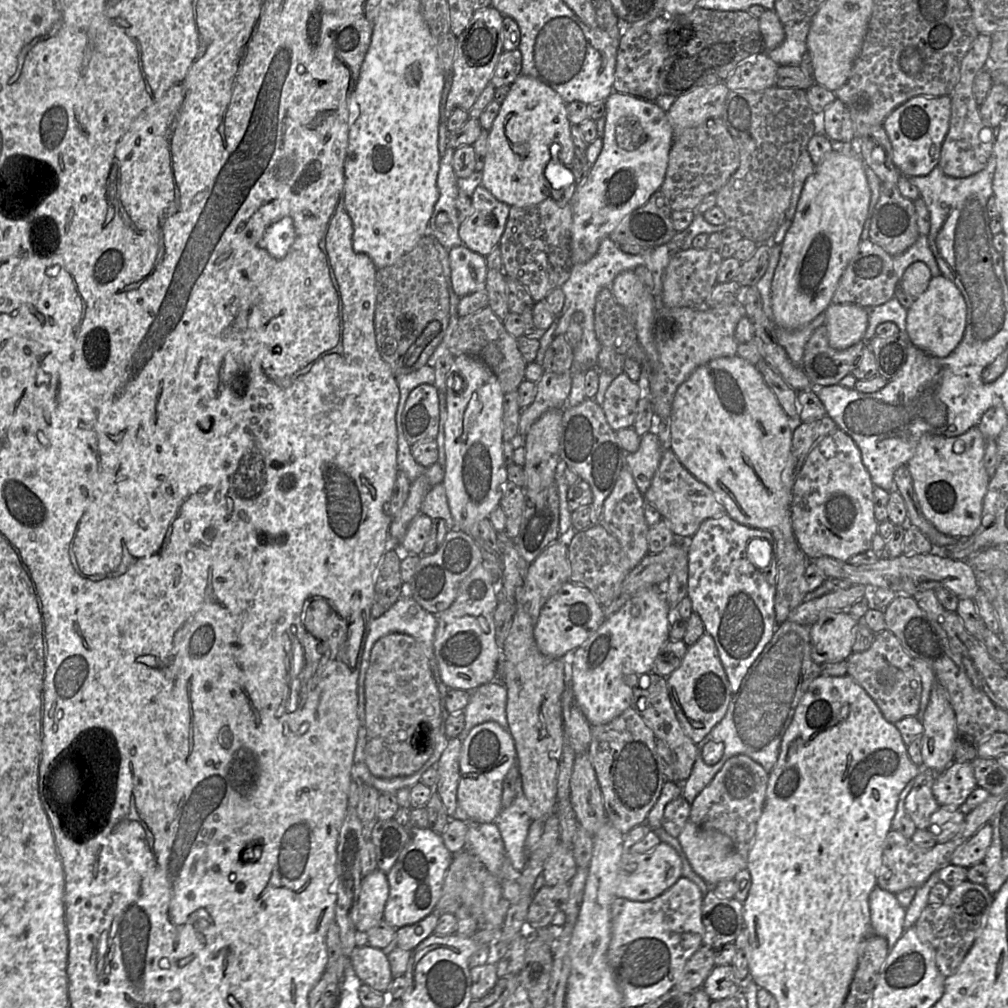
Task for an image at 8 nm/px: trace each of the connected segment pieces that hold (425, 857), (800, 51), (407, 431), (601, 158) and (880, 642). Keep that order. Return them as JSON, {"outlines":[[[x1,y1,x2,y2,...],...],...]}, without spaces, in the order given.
{"outlines":[[[413,828,409,831,408,843,387,873,389,896,383,919,395,929,417,923,434,910,441,897,444,879,453,858,439,834,429,828]],[[811,20,784,24,785,39,775,49,767,52,779,66,799,66,802,56,807,52,807,35]],[[432,384,414,388,404,406,403,430,408,443,435,440,439,431,439,398]],[[613,91,605,101,603,147,570,200,573,211,571,264,589,261,602,239,632,211,644,205,664,181,674,131,655,101]],[[889,629,877,633,868,650,852,652,846,659,847,675,863,687,890,723,895,724,905,717,914,717,919,712,922,681,913,666,913,659]]]}

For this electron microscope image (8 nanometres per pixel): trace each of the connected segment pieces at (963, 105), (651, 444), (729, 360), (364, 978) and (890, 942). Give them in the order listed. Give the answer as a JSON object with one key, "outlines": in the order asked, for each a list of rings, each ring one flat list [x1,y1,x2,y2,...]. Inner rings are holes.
{"outlines":[[[979,34,962,60,960,76,951,95,951,118,948,133,941,148,938,167,945,175,954,178,966,178,986,167,988,158,993,154,994,129,984,125,979,112,979,105,973,94,973,83,979,71,987,68,991,36]],[[648,432,641,436,640,446,634,453,626,453,624,466,631,472,641,494,649,489,663,455,658,435]],[[738,355,711,360,696,368,677,389,670,416,670,448,680,463,715,494,726,514,739,524,768,530,791,520,792,491,782,482,794,424,756,366]],[[370,945,355,946,350,955,351,964,361,982,378,993,386,993,392,979,387,954]],[[875,886,869,895,869,908,873,934,884,937,890,951,904,931,906,909,900,905,895,894,885,891,879,886]]]}

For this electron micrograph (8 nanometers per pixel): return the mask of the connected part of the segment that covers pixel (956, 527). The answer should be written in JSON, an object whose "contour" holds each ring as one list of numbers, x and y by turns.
{"contour":[[975,426,955,437,925,434,908,462,923,514,945,535,969,537,981,525,983,500,990,481,984,465,985,440]]}

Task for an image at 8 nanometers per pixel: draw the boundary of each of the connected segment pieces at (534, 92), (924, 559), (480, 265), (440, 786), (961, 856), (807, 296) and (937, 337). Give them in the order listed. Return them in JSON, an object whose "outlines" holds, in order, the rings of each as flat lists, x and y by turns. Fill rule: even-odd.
{"outlines":[[[521,74,511,84,489,130,481,185,509,206,527,207,550,197,545,168,555,160,571,167,574,158,571,125,567,104,561,96,542,81]],[[936,553,905,555,896,558,880,558,877,562,868,565,852,565,831,557,819,557,813,560,818,568,822,570,826,578,846,579,852,584,872,585,890,589,898,596,914,596,925,590,937,590,947,588,954,592,960,599,975,598,980,589,975,571,967,561,955,560]],[[464,245,453,247,448,251,451,283,459,297,485,288,487,267,486,257,468,249]],[[460,738,449,739,446,749,435,766,438,772,435,792,439,794,450,817,456,814,458,808,457,790,460,781,461,749,462,741]],[[991,823,983,825,967,842,958,847,951,857,951,864,970,868,982,863,992,841]],[[832,150,815,165,814,172,806,179,791,226,782,242,780,260,772,280,771,304,774,322,778,327,788,330,803,327,832,303,838,282,857,252,868,216,871,190,865,168,860,155,845,155]],[[943,275,932,277,927,289,908,309,906,327,912,343,935,357,950,355,961,342,966,327,967,307,957,286]]]}

